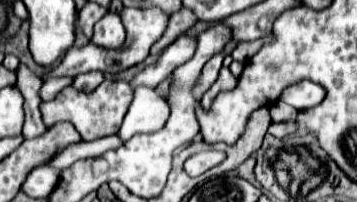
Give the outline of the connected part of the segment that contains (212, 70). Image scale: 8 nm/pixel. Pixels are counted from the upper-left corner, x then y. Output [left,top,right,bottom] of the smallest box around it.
[199,53,225,93]

